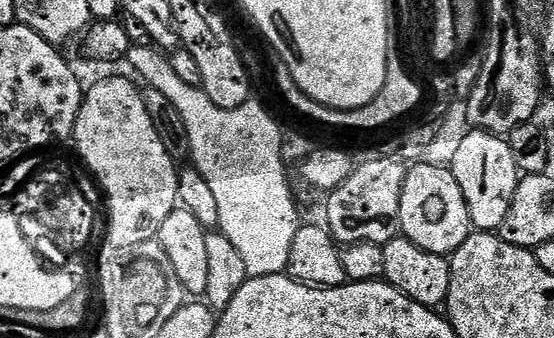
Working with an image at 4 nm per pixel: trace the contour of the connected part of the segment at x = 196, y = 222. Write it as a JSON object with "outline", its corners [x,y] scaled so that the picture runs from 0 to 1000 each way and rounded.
{"outline":[[[325,604],[303,639],[291,680],[282,692],[280,713],[289,716],[292,734],[300,734],[300,757],[307,757],[307,769],[314,781],[314,805],[321,805],[321,828],[329,828],[332,855],[341,873],[368,876],[365,873],[368,867],[370,873],[388,867],[415,876],[421,846],[408,811],[397,814],[394,834],[375,852],[375,831],[383,822],[377,781],[383,787],[412,787],[419,775],[422,781],[428,772],[426,743],[417,713],[397,686],[386,689],[388,695],[372,716],[363,666],[366,666],[365,651],[350,639],[338,609]]]}

